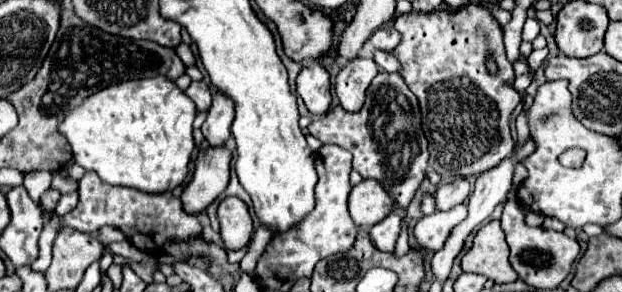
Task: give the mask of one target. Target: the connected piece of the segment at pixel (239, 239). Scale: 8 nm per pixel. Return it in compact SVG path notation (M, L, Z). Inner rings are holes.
M223 198L217 208L217 218L221 222L221 238L227 250L239 250L249 244L253 220L247 210L247 204L241 198Z

